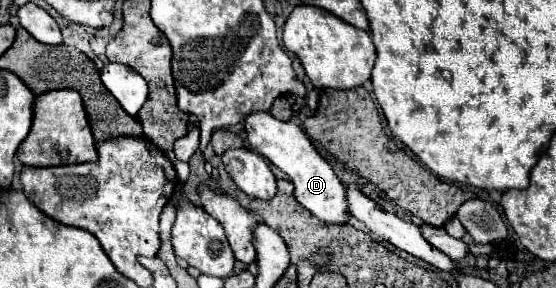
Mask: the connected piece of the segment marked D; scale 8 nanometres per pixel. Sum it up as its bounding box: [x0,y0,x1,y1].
[245,112,351,224]

